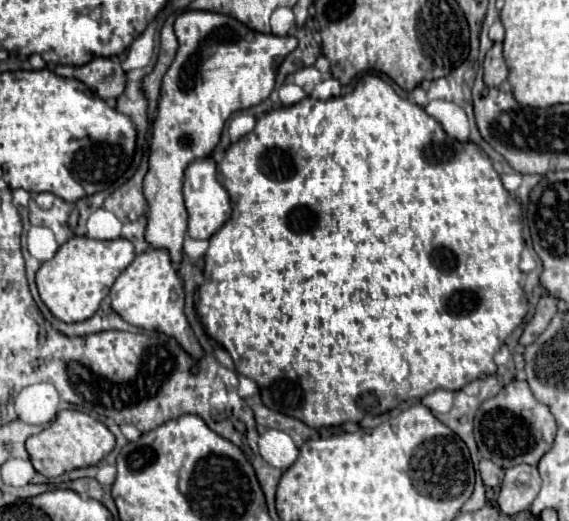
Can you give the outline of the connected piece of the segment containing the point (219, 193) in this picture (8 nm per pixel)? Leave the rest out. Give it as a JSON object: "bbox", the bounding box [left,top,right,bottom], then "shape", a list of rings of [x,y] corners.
{"bbox":[184,157,232,239],"shape":[[[210,157],[188,165],[184,175],[184,203],[188,209],[188,235],[192,239],[210,239],[212,233],[218,231],[224,221],[228,221],[232,213],[230,199],[226,189],[216,179],[216,163]]]}

